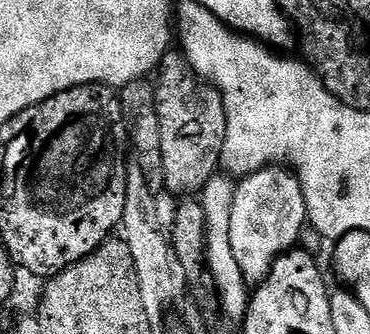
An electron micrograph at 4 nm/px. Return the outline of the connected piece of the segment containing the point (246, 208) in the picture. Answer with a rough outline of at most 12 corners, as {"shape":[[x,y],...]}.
{"shape":[[284,165],[245,175],[230,209],[230,249],[259,285],[308,223]]}

